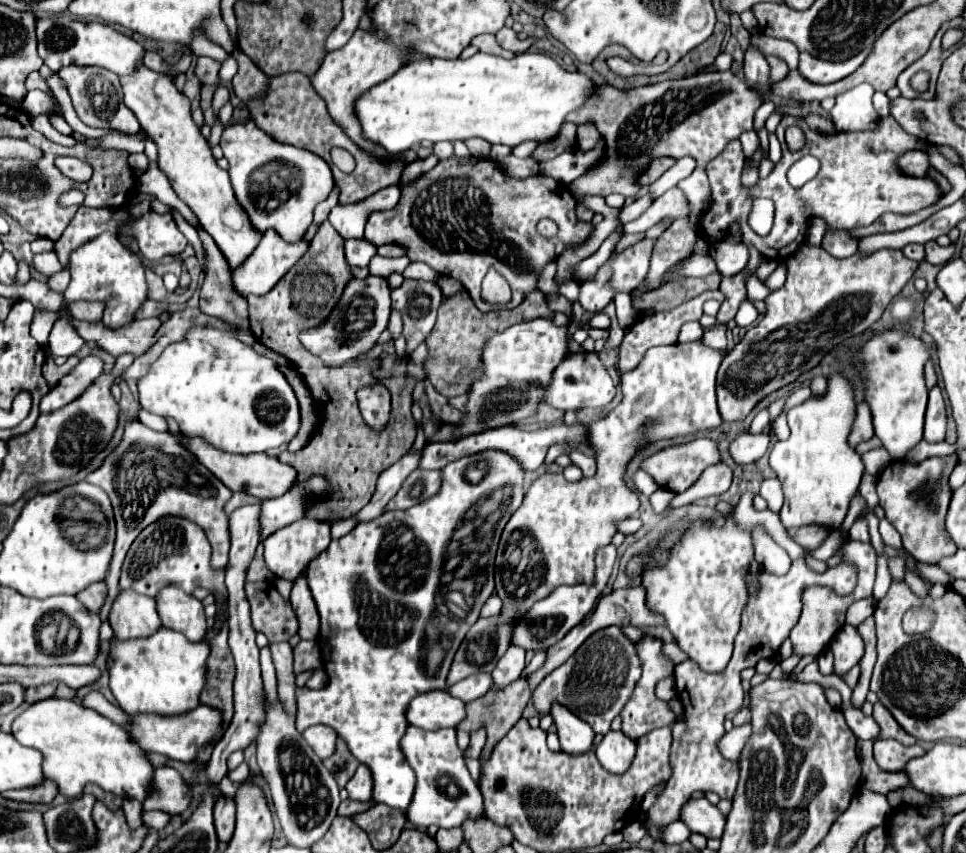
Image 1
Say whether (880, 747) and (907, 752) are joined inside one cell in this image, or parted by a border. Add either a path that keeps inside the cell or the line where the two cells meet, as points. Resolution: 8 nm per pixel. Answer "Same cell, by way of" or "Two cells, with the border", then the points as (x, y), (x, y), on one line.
Same cell, by way of (896, 755)

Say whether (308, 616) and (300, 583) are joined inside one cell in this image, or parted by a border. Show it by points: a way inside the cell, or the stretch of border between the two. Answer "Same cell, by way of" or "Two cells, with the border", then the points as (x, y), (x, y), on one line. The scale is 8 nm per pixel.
Same cell, by way of (303, 600)

